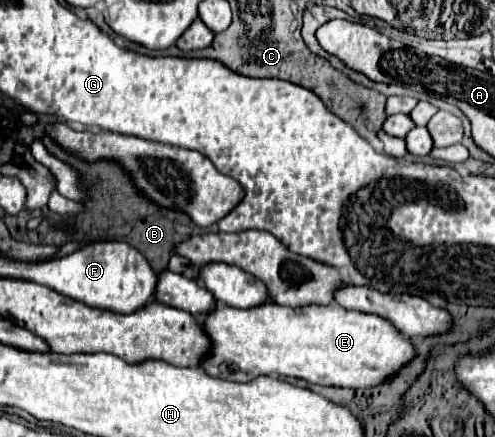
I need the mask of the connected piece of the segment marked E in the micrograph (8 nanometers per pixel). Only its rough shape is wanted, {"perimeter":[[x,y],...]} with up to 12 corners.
{"perimeter":[[336,303],[224,305],[202,369],[368,389],[416,357]]}

